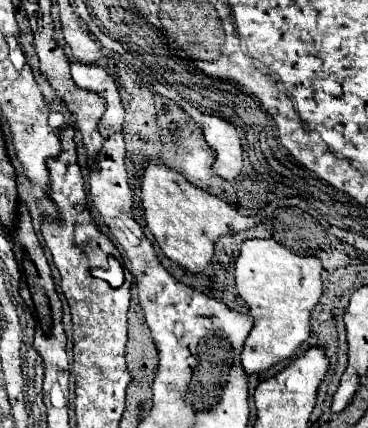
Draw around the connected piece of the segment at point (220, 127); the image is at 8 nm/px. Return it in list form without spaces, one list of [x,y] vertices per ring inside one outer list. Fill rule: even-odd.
[[[188,106],[184,112],[200,124],[208,146],[216,150],[214,172],[224,180],[234,180],[242,170],[242,142],[240,134],[236,134],[236,126],[228,126],[228,122],[216,118],[216,114],[200,114],[196,106]]]

